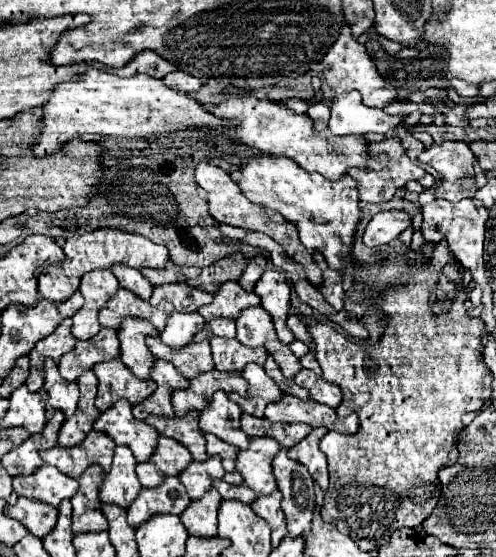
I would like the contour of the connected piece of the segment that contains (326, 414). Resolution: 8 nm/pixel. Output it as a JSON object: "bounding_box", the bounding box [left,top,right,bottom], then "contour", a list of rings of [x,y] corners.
{"bounding_box":[265,394,359,434],"contour":[[[281,394],[279,402],[271,402],[271,406],[265,410],[265,418],[271,422],[305,422],[313,428],[325,426],[327,430],[343,434],[353,434],[359,426],[355,414],[339,418],[331,406],[323,406],[311,398],[293,398],[293,394]]]}

